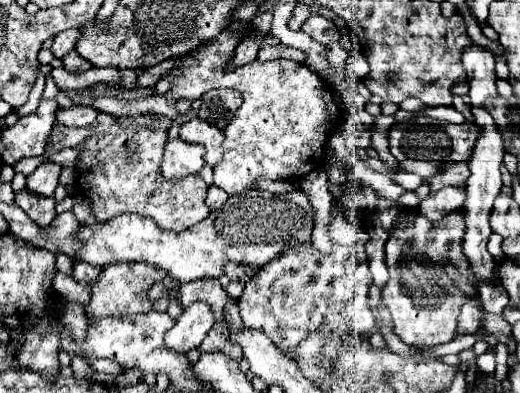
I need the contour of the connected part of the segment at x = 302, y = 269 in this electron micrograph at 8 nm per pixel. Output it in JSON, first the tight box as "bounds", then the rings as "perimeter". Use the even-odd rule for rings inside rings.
{"bounds":[237,212,375,364],"perimeter":[[[333,212],[333,224],[329,230],[332,252],[325,256],[313,246],[301,246],[281,254],[271,266],[259,270],[259,278],[249,282],[237,300],[241,308],[241,318],[247,328],[263,330],[281,350],[297,348],[309,332],[319,330],[327,332],[331,338],[327,344],[327,358],[323,364],[329,364],[331,356],[337,352],[337,344],[349,334],[369,334],[375,320],[369,310],[369,284],[371,274],[363,244],[369,238],[368,231],[355,226],[345,218],[345,214]]]}

